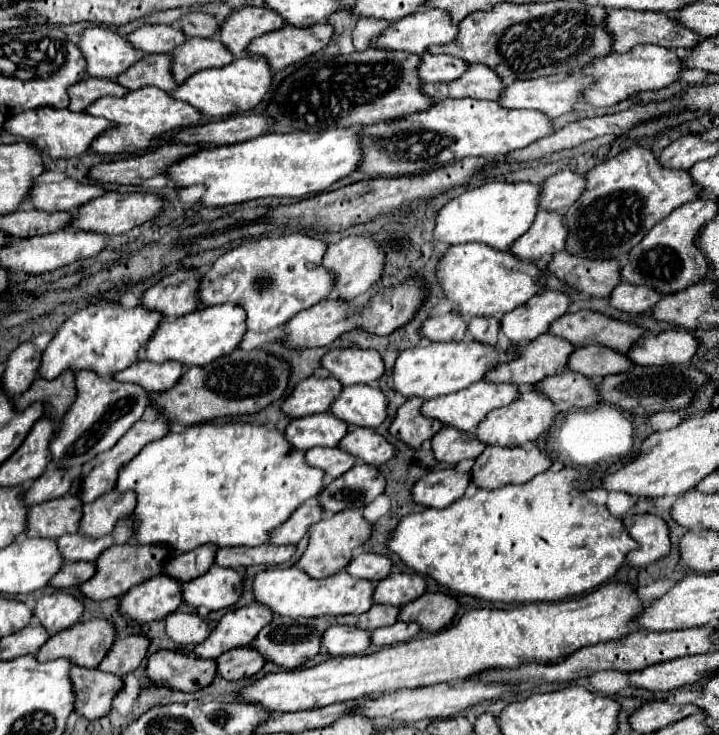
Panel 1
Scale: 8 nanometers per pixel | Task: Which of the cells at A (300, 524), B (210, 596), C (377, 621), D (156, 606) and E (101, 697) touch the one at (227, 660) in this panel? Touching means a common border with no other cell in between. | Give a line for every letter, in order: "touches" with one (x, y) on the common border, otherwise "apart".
A: apart
B: apart
C: apart
D: apart
E: apart

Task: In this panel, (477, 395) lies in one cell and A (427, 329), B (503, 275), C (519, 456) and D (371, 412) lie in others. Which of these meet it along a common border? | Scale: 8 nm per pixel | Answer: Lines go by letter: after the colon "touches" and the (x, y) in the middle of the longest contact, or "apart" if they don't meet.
A: apart
B: apart
C: apart
D: apart

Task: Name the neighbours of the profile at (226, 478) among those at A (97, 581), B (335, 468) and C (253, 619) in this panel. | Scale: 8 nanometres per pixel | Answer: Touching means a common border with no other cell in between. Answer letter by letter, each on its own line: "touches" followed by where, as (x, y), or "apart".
A: touches (151, 545)
B: touches (312, 466)
C: apart

